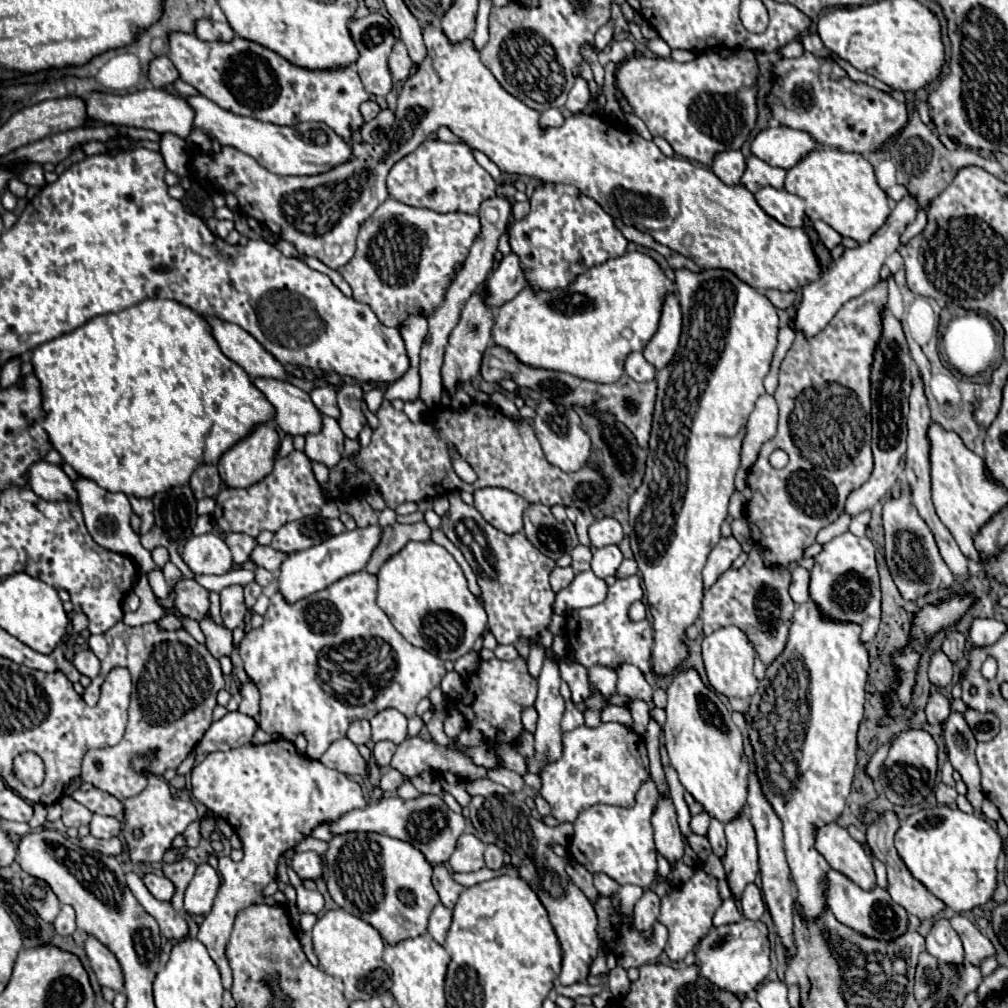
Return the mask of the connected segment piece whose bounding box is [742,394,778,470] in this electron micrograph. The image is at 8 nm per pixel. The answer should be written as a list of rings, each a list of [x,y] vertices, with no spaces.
[[[770,394],[758,398],[754,412],[746,424],[746,436],[742,442],[742,468],[748,470],[750,464],[758,458],[758,452],[766,440],[770,440],[776,432],[778,424],[778,404]]]

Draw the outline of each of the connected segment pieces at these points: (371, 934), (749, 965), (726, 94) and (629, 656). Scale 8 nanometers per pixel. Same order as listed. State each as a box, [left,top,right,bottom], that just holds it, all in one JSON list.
[[312,908,392,1000],[694,920,770,996],[616,50,756,166],[566,574,654,674]]

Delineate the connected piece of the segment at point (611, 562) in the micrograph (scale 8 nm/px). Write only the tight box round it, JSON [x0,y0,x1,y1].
[592,546,622,578]

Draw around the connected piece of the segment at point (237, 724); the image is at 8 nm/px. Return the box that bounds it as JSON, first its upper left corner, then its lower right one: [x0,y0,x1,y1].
[196,712,260,754]

